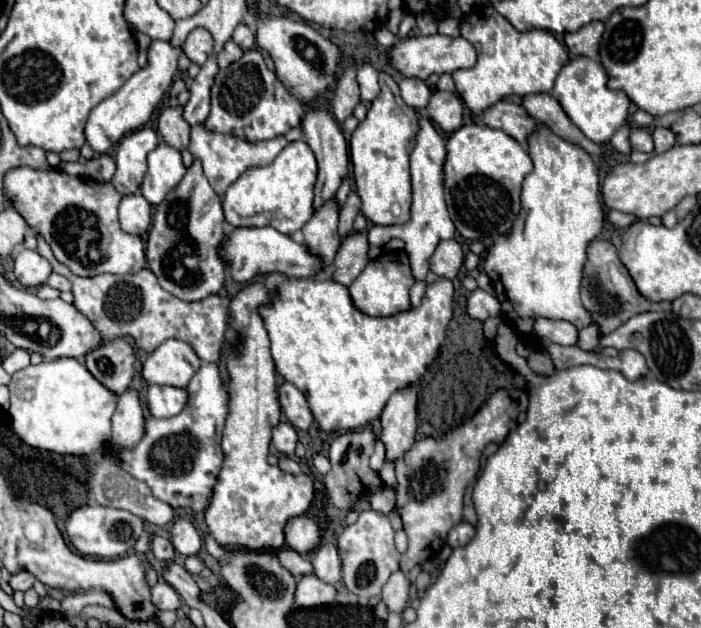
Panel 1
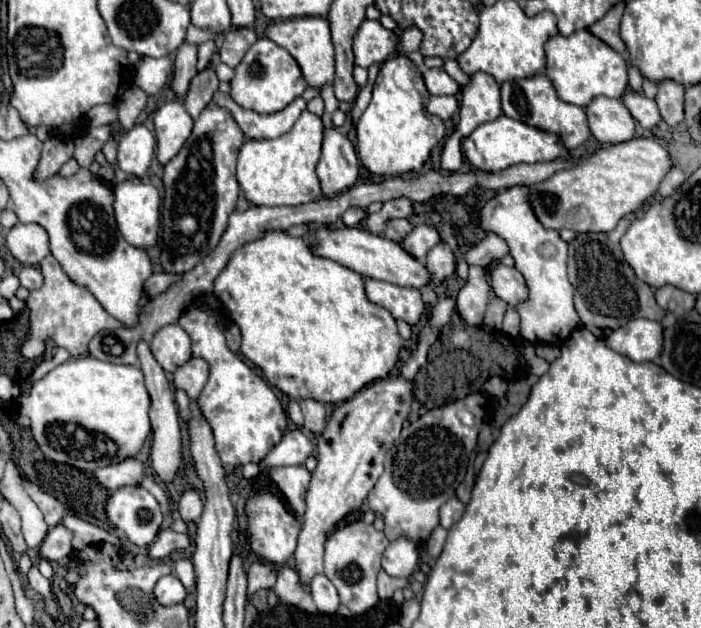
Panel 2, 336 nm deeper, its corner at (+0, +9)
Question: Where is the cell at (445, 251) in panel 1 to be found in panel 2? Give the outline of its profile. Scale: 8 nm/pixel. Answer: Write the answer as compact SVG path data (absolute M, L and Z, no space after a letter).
M420 224L420 226L414 226L410 230L410 234L404 238L404 250L410 252L420 262L424 262L428 250L432 246L436 246L438 242L440 242L440 236L438 236L436 228L426 226L426 224Z

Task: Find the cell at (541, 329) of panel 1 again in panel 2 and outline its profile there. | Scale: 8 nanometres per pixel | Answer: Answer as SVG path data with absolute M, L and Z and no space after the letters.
M492 260L488 270L490 270L490 284L494 288L494 294L500 300L508 302L510 306L516 306L518 302L522 302L528 296L524 276L518 270L508 268L508 266L500 264L498 260Z

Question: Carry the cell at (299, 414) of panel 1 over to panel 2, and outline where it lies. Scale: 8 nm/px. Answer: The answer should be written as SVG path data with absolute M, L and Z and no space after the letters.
M300 400L300 408L304 414L304 428L312 434L322 434L326 426L326 410L324 404L316 400Z

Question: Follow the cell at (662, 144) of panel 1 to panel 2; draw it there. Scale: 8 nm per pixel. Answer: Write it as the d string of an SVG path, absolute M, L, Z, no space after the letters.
M626 90L624 98L622 98L622 104L640 122L642 128L654 128L662 120L656 102L646 98L644 94L638 94L634 90Z

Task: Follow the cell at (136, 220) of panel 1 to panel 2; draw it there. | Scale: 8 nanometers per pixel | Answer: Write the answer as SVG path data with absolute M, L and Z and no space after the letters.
M124 180L116 184L114 186L114 216L116 216L116 226L128 244L142 250L152 248L158 242L158 230L160 230L160 192L148 182Z

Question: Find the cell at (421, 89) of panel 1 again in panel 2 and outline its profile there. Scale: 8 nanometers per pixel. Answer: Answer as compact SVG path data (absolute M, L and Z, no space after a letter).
M430 68L424 72L424 82L430 94L456 94L460 86L442 68Z

